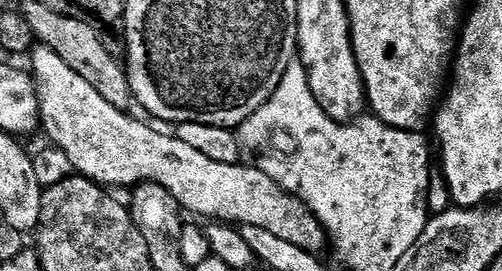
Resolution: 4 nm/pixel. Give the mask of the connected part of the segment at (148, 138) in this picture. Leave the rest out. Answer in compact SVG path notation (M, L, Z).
M37 44L31 50L31 57L30 73L36 82L40 125L48 132L49 139L64 152L65 159L76 168L73 170L79 176L87 177L101 187L135 187L145 183L161 185L181 210L189 209L200 217L210 217L206 219L215 219L220 223L235 223L240 227L263 227L265 231L278 235L278 239L286 239L286 243L294 243L294 247L302 247L307 253L319 254L320 248L326 245L326 234L320 220L293 193L286 192L278 183L274 183L270 175L262 175L262 171L243 163L217 163L215 159L199 153L196 148L182 143L182 139L178 139L171 132L155 133L150 126L127 117L124 109L106 103L106 99L102 99L102 95L94 91L94 87L90 87L90 83L86 83L82 75L78 75L78 71L66 67L63 59L58 59L58 55L50 47Z

